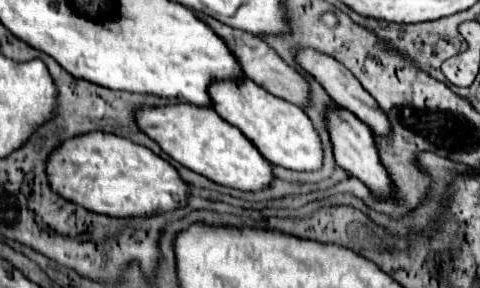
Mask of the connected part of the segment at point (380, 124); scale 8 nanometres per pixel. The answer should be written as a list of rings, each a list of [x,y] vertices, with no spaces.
[[[302,50],[302,52],[298,54],[298,64],[300,64],[306,72],[310,72],[310,74],[324,86],[324,90],[336,100],[338,106],[342,106],[342,108],[346,108],[348,112],[352,112],[354,116],[358,116],[358,120],[362,120],[362,122],[374,132],[374,136],[378,136],[378,138],[390,138],[392,126],[390,126],[390,120],[388,120],[386,112],[384,112],[382,108],[378,108],[376,100],[362,88],[362,84],[360,84],[346,68],[342,68],[342,64],[336,64],[330,56],[318,54],[318,52],[314,52],[314,50]]]

